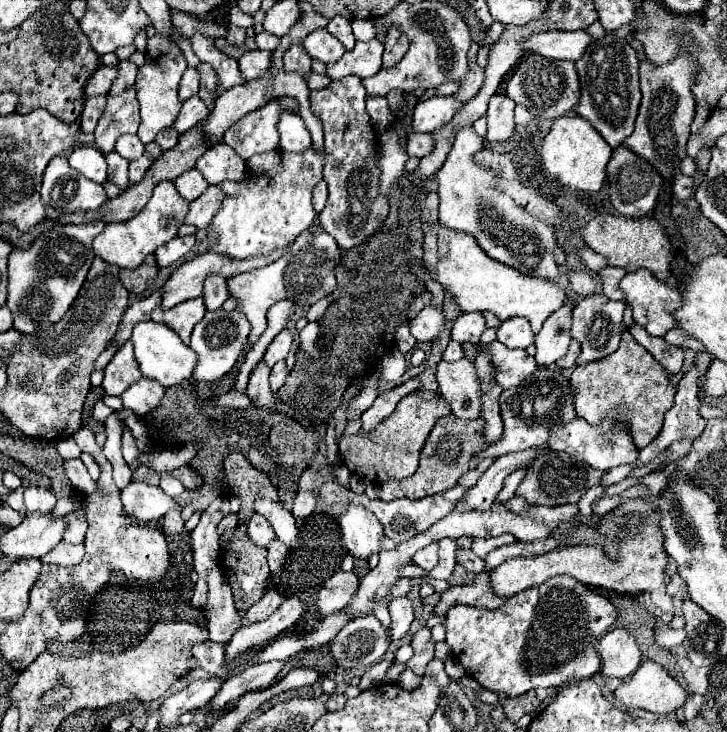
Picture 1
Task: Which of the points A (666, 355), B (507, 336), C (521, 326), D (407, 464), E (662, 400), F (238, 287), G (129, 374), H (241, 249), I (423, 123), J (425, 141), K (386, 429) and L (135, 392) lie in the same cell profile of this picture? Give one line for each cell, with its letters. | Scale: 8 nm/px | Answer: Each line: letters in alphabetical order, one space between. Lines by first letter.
A
B C
D K
E
F
G
H
I
J
L

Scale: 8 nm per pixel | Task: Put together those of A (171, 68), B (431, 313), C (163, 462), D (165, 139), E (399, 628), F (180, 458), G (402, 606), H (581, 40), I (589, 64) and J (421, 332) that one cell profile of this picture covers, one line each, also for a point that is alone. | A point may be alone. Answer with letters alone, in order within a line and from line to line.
A
B J
C F
D
E G
H
I

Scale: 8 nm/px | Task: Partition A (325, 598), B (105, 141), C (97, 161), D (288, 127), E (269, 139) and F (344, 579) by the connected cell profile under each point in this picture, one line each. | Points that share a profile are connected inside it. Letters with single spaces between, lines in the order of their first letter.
A F
B
C
D
E

